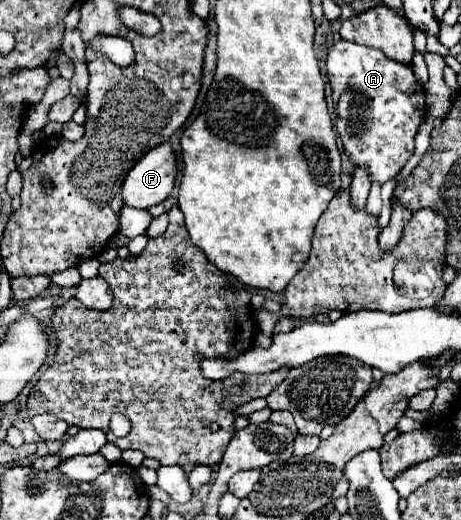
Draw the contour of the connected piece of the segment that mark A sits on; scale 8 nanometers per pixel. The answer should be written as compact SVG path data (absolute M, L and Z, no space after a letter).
M339 40L329 48L327 54L327 78L333 88L333 100L335 100L335 114L337 114L337 132L343 140L345 152L351 156L355 166L367 168L373 182L385 184L387 180L395 178L399 170L407 164L415 150L415 134L419 124L423 122L427 108L425 108L425 90L415 80L411 66L389 60L381 50L359 46L353 42Z

